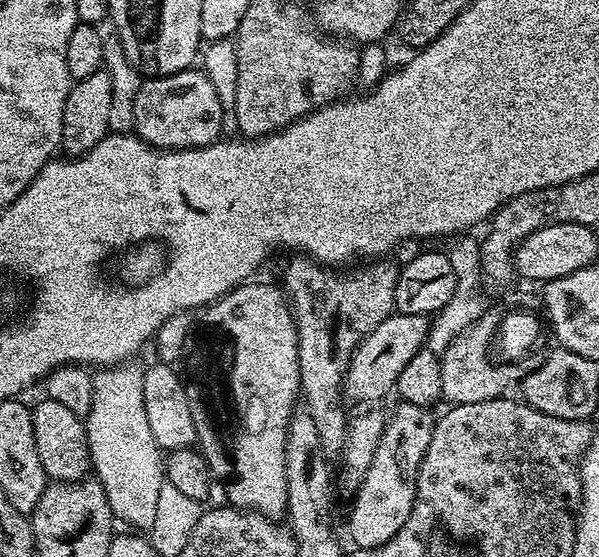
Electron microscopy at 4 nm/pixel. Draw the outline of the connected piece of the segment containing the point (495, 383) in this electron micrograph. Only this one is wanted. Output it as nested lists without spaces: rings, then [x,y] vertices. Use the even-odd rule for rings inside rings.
[[[510,295],[507,299],[499,301],[495,307],[487,306],[482,316],[466,331],[456,336],[448,345],[445,352],[440,355],[442,361],[442,399],[447,404],[472,405],[476,401],[488,401],[507,394],[506,386],[509,383],[517,384],[528,373],[532,373],[546,360],[547,352],[534,351],[530,345],[524,346],[516,352],[514,359],[506,359],[501,363],[494,359],[494,338],[502,327],[502,322],[509,317],[510,311],[526,321],[533,319],[534,315],[526,308],[526,303],[518,295]]]

